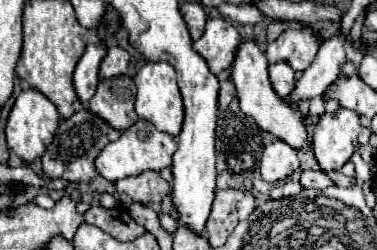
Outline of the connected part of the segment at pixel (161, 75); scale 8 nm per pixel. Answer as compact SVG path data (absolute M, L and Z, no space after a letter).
M146 62L134 76L136 104L134 110L140 118L152 122L158 130L176 136L182 128L182 96L176 84L176 72L168 62Z

